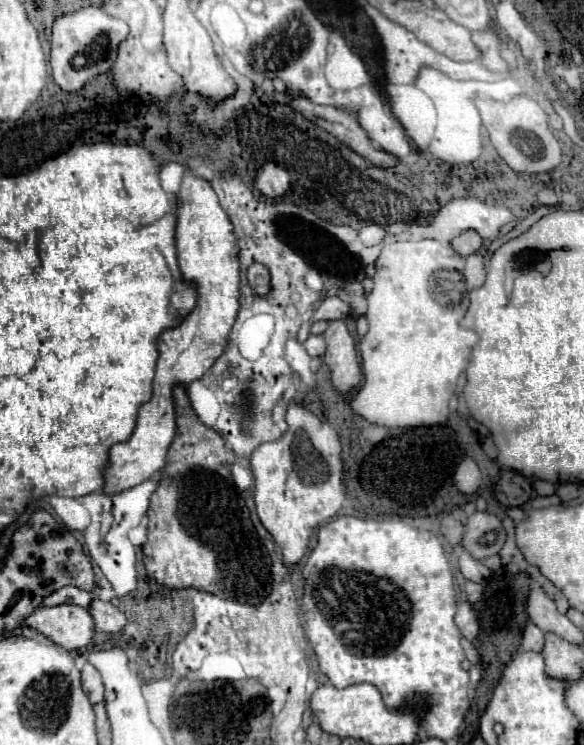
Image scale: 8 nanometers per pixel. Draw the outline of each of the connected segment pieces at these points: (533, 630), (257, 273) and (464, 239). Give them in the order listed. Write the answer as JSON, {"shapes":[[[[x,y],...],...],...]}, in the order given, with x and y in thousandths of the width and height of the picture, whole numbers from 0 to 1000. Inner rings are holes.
{"shapes":[[[[904,836],[904,842],[897,844],[897,855],[894,855],[894,871],[925,877],[928,868],[932,868],[932,847],[921,844],[914,836]]],[[[435,353],[428,361],[425,361],[425,377],[428,383],[435,385],[435,391],[442,396],[455,396],[459,388],[462,388],[462,366],[452,356],[445,353]]],[[[798,310],[774,323],[774,332],[784,342],[808,342],[825,334],[825,321],[815,310]]]]}

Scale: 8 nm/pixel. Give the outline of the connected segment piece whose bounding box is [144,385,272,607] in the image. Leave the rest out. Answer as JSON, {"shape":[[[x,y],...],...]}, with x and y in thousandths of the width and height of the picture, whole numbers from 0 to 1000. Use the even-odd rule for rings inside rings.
{"shape":[[[312,517],[298,522],[298,544],[305,579],[288,605],[288,624],[277,630],[274,651],[253,683],[250,766],[288,791],[332,788],[438,815],[466,793],[466,756],[428,699],[425,681],[397,646],[394,630],[404,611],[366,576],[342,568]],[[418,713],[425,713],[425,753],[394,753],[401,737],[411,737],[408,729]]]}

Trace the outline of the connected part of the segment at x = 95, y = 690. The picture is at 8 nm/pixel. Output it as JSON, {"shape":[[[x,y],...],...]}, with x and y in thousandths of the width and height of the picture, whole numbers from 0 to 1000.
{"shape":[[[147,890],[140,895],[140,922],[154,938],[154,944],[175,944],[178,941],[178,919],[171,903],[161,898],[161,893]]]}

